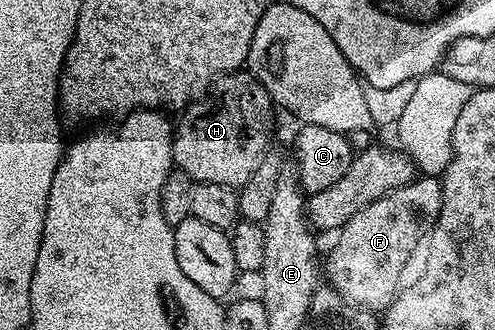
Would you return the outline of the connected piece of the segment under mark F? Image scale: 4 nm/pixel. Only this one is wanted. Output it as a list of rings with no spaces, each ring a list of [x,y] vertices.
[[[420,177],[386,197],[358,209],[335,236],[336,244],[326,259],[327,282],[347,303],[373,313],[383,312],[402,286],[400,274],[416,251],[420,238],[427,236],[440,212],[440,179]]]

